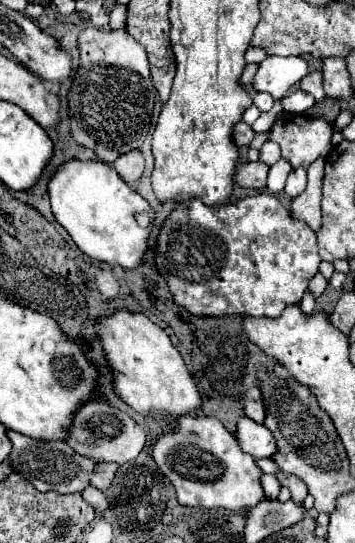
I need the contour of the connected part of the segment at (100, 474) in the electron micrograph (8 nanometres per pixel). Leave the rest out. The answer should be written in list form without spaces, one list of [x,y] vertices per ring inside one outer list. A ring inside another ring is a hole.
[[[97,463],[93,475],[91,475],[91,485],[97,487],[99,491],[107,491],[115,479],[119,465],[115,463]]]

